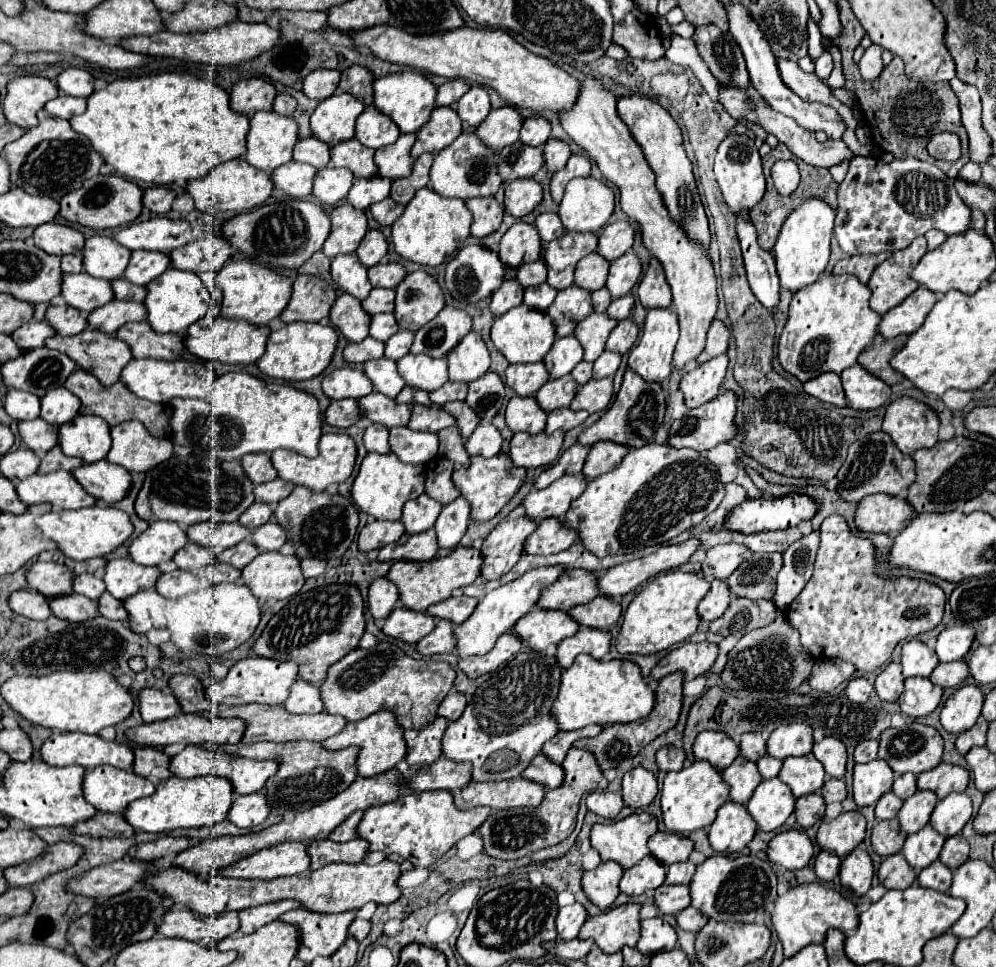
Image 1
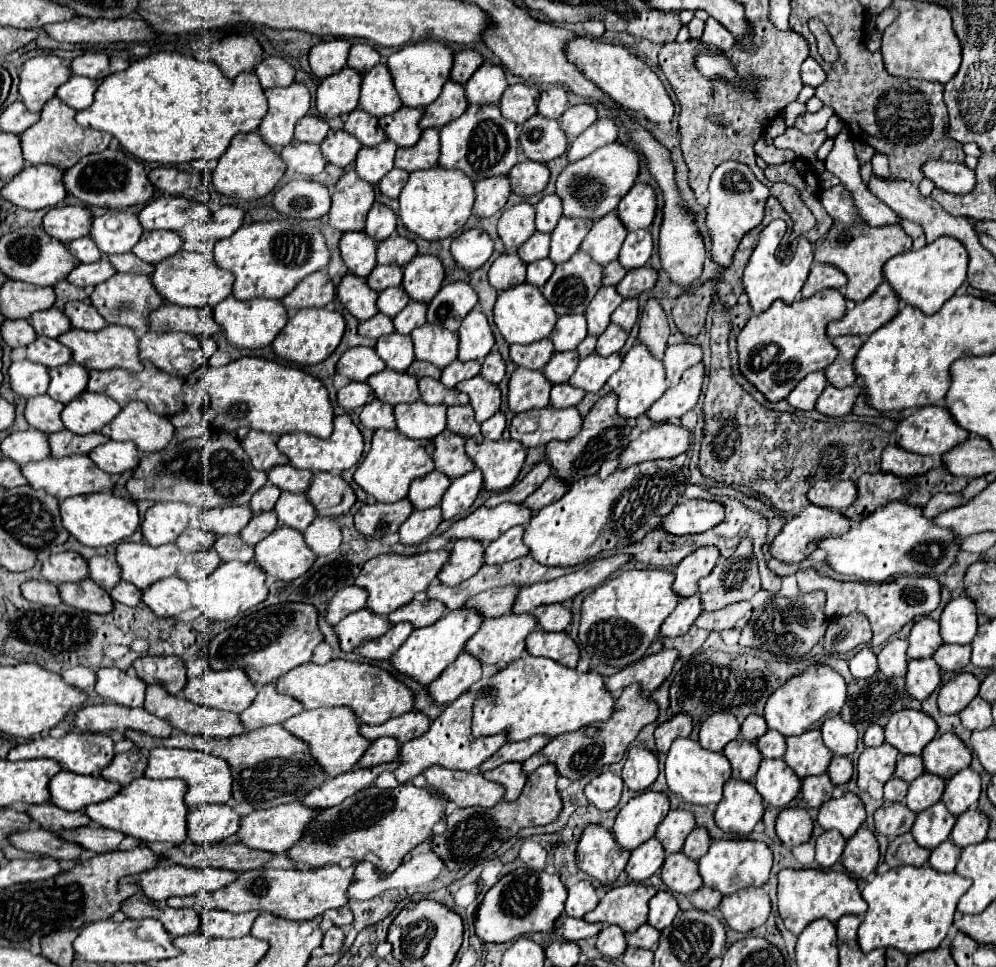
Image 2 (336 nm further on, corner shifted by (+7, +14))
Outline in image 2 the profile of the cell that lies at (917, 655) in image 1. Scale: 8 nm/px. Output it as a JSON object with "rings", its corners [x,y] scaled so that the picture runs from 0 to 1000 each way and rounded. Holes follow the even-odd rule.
{"rings":[[[925,639],[919,643],[913,656],[913,680],[933,680],[939,676],[939,672],[947,666],[947,660],[943,656],[943,643],[937,639]]]}

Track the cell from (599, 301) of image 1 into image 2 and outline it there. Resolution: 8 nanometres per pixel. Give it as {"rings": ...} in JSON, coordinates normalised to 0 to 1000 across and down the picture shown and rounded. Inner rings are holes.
{"rings":[[[617,269],[617,271],[611,271],[607,277],[605,277],[605,294],[607,296],[617,296],[626,290],[626,285],[630,283],[630,279],[626,279],[626,275]]]}

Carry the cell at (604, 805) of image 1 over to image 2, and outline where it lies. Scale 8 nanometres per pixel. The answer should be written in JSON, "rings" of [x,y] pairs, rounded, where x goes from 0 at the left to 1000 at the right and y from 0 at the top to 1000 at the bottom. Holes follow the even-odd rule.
{"rings":[[[611,796],[601,800],[587,813],[589,827],[601,838],[615,838],[623,827],[623,819],[626,819],[626,807]]]}

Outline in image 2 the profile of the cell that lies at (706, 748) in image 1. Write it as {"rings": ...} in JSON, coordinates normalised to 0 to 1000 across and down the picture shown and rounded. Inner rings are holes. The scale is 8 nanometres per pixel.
{"rings":[[[720,736],[714,738],[706,749],[702,757],[702,767],[708,776],[724,778],[730,767],[738,765],[742,761],[742,747],[734,736]]]}

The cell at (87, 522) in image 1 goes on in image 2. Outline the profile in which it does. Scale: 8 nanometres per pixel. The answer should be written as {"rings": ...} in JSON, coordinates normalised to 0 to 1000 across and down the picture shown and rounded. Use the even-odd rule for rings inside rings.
{"rings":[[[97,509],[85,513],[73,513],[61,521],[61,540],[73,556],[85,565],[111,565],[130,556],[140,544],[140,532],[134,517],[115,513],[113,509]]]}

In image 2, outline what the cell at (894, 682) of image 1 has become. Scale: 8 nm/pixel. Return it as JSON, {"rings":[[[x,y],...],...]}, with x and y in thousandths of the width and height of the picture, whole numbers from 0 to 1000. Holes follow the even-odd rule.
{"rings":[[[897,662],[887,668],[887,672],[881,676],[883,680],[883,693],[893,699],[909,699],[911,695],[911,662]]]}

